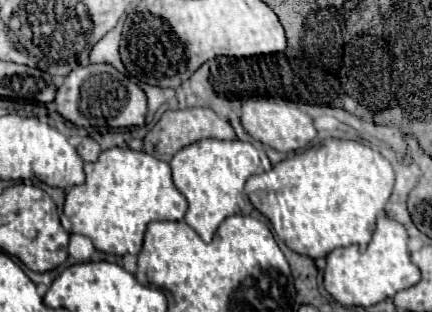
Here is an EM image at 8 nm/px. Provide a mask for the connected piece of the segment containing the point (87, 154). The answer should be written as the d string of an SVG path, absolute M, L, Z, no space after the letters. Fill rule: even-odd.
M83 138L81 144L77 146L77 152L79 152L79 156L81 156L85 162L97 162L101 148L99 148L99 144L97 144L93 138Z

